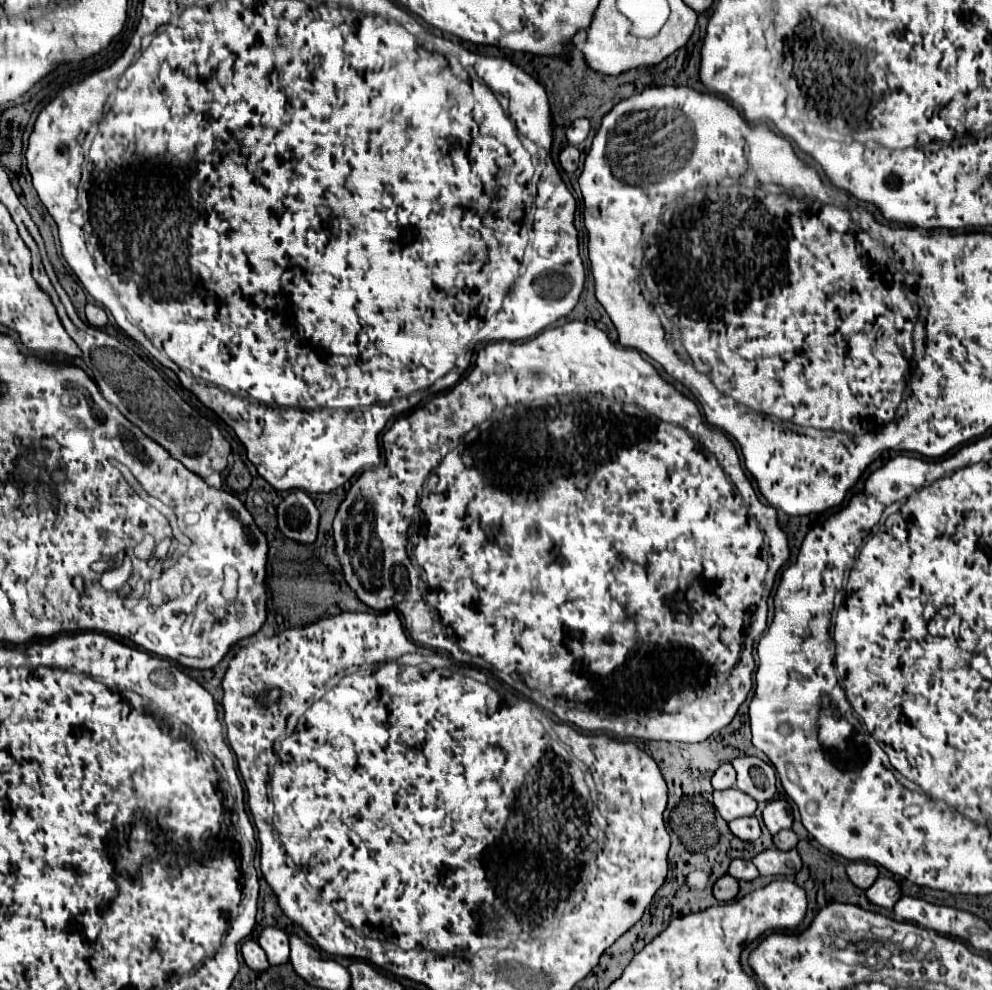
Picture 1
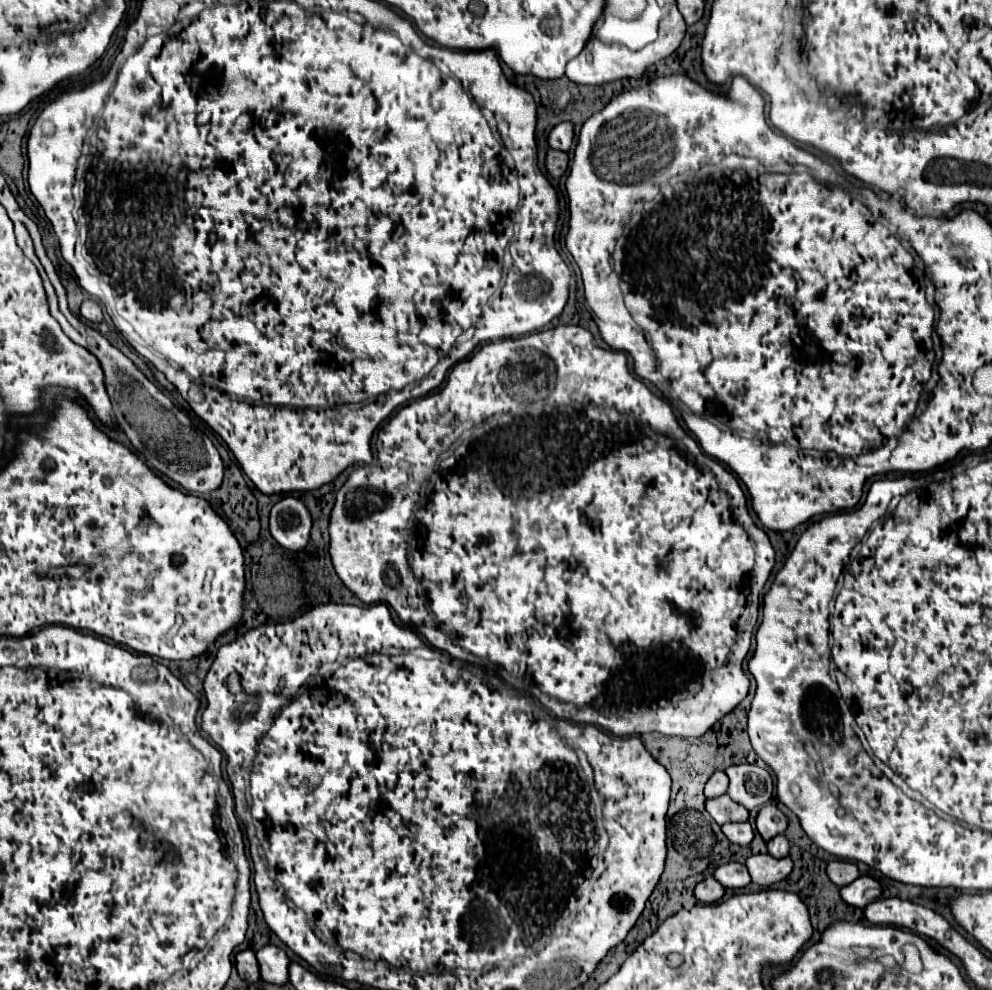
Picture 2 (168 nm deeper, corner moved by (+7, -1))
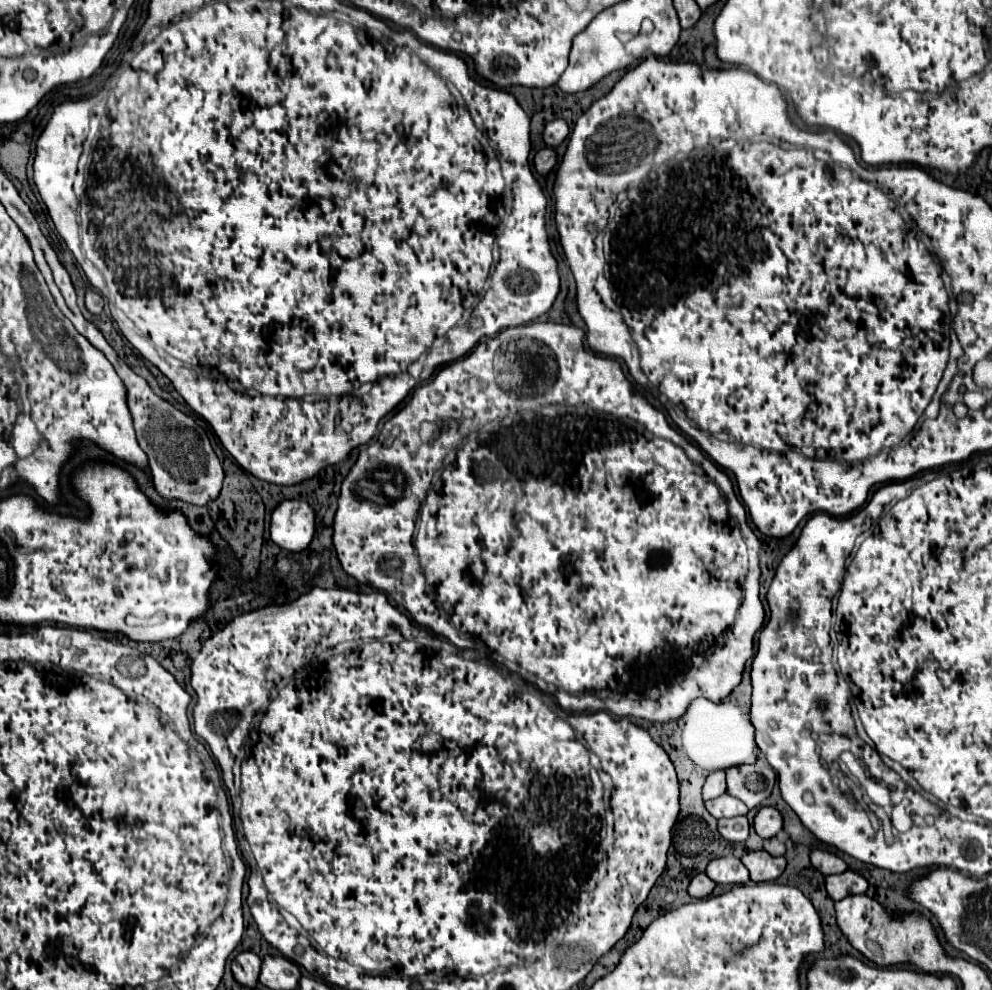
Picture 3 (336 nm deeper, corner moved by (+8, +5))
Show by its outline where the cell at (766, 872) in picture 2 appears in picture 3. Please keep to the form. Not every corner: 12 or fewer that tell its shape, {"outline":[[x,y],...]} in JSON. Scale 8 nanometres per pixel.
{"outline":[[765,849],[749,851],[741,861],[755,883],[777,879],[787,865]]}

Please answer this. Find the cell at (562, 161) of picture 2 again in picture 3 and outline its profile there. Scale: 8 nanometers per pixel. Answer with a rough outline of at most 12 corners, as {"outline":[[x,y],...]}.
{"outline":[[551,147],[535,155],[535,169],[545,175],[557,165]]}

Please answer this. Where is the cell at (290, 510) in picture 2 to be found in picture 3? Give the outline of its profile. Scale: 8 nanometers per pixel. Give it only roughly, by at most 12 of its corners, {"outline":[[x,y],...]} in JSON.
{"outline":[[285,499],[271,513],[271,539],[303,551],[315,533],[307,501]]}

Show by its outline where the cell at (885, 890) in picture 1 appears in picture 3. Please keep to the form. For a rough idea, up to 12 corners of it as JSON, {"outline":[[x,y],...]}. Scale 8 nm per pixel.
{"outline":[[855,871],[829,875],[825,887],[835,901],[865,893],[869,883]]}

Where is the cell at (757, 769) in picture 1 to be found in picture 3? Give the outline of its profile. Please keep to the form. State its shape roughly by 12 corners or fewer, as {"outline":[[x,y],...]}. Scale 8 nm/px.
{"outline":[[771,767],[727,769],[727,793],[749,809],[773,791]]}

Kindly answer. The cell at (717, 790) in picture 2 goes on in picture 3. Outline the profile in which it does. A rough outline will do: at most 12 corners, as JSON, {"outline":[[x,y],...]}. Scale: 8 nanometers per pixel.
{"outline":[[725,771],[711,773],[703,785],[703,799],[725,793]]}

